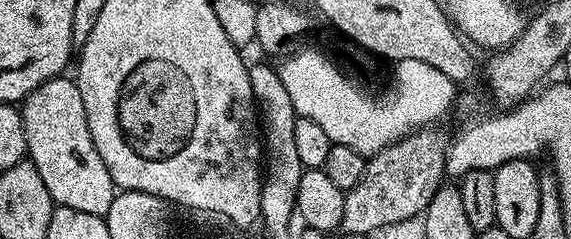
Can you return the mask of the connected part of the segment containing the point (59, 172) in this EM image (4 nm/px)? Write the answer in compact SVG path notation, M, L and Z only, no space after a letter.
M68 75L51 77L30 91L19 110L26 127L28 157L38 167L38 175L42 175L42 183L46 183L53 202L59 207L74 207L74 211L105 218L118 190L110 171L106 171L106 163L102 163L102 155L98 155L98 147L94 147L86 107L75 80Z

